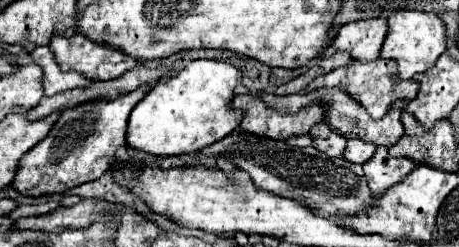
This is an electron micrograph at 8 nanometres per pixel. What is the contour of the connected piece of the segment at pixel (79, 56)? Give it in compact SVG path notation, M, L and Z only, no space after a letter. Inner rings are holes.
M56 33L50 41L50 49L64 71L74 69L94 81L116 79L138 65L134 57L128 57L110 45L100 45L82 33L74 33L72 37Z

